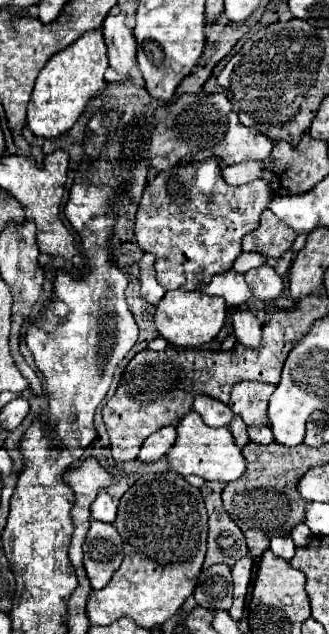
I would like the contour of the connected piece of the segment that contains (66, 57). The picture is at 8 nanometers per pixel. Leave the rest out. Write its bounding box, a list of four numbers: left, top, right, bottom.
[28,30,108,138]

